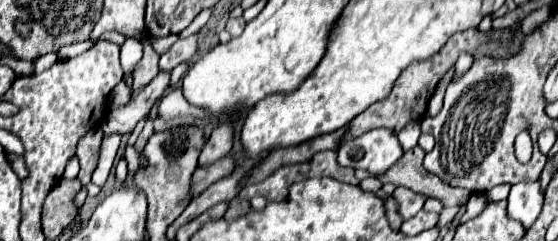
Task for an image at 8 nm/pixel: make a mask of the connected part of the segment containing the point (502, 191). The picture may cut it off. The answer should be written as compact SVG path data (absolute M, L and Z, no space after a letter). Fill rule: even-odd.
M501 184L496 187L493 187L490 191L486 191L488 197L488 203L494 201L505 200L508 197L511 185Z

